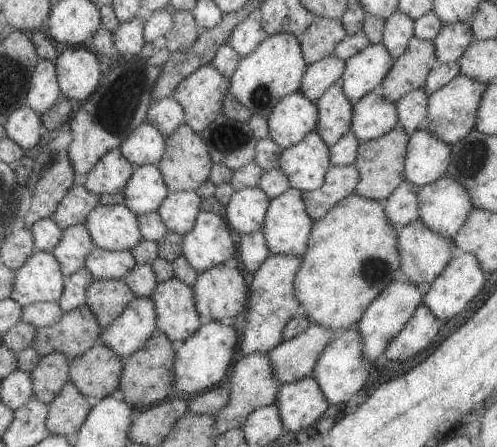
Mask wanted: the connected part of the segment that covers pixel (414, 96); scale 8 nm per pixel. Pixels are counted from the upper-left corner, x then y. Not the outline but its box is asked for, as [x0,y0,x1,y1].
[395,88,428,135]

